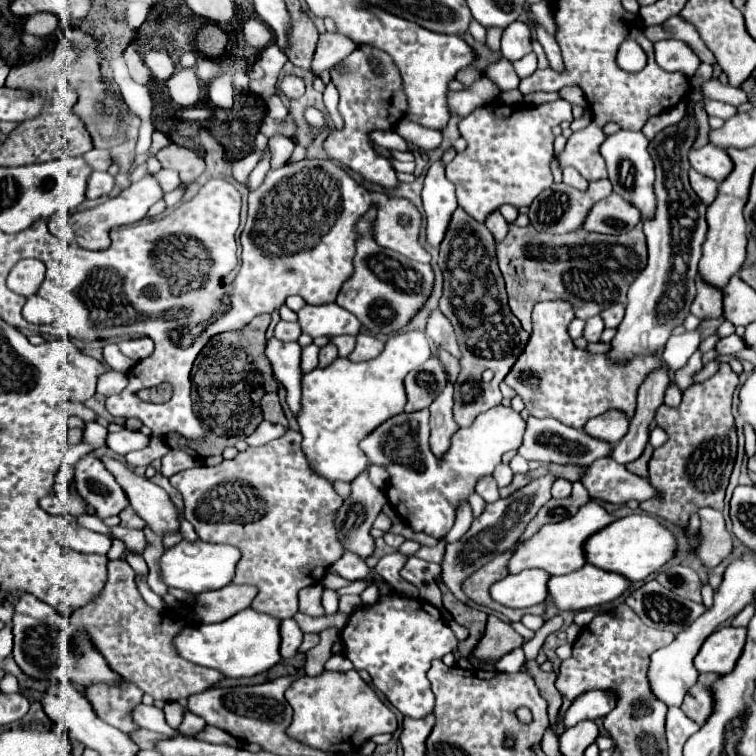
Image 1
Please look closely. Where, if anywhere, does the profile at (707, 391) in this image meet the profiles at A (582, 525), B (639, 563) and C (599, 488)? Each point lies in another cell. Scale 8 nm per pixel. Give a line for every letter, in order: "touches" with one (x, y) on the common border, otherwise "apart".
A: apart
B: touches (653, 515)
C: touches (654, 489)

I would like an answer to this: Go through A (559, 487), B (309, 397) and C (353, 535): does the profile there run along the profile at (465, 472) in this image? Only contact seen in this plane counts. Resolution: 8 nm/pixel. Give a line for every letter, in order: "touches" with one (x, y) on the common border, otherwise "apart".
A: apart
B: touches (369, 434)
C: touches (384, 495)

